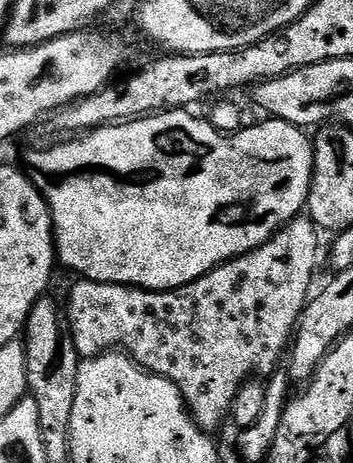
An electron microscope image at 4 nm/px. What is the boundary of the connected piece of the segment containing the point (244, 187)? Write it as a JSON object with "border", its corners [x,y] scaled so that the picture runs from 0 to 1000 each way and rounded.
{"border":[[[535,238],[439,242],[399,259],[300,268],[295,276],[266,276],[258,285],[235,285],[136,315],[105,315],[116,320],[74,333],[68,361],[76,365],[76,378],[127,421],[139,451],[150,458],[150,508],[161,529],[161,557],[176,572],[187,570],[201,585],[221,587],[221,598],[269,609],[374,613],[380,622],[414,622],[422,631],[493,631],[499,622],[575,600],[623,570],[725,536],[742,536],[779,503],[867,456],[875,413],[887,400],[887,305],[867,279],[844,276],[839,268],[819,268],[807,259],[751,255],[742,268],[708,266],[686,274],[680,285],[640,289],[615,281],[589,257],[569,253],[567,259],[541,244]]]}

